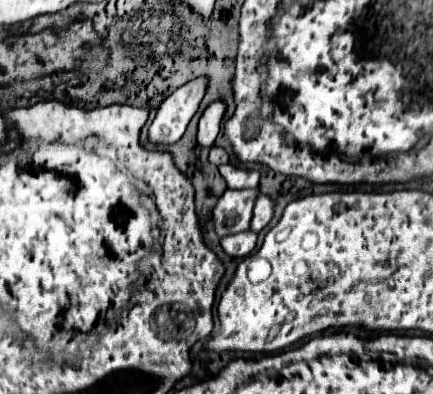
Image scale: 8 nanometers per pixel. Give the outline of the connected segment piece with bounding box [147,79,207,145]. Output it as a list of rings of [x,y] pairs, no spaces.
[[[195,79],[173,91],[157,109],[157,115],[149,127],[147,141],[153,145],[177,143],[191,117],[195,115],[207,89],[207,79]]]

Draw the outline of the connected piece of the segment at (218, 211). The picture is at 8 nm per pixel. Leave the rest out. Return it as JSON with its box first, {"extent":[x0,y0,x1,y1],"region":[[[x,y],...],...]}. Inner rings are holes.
{"extent":[213,189,257,239],"region":[[[227,189],[213,209],[213,223],[215,233],[219,239],[235,233],[243,233],[249,229],[251,211],[257,197],[257,189],[247,191],[233,191]]]}

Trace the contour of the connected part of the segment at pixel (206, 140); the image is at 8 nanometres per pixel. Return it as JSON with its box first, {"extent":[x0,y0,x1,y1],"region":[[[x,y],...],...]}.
{"extent":[197,101,225,147],"region":[[[213,101],[201,115],[199,127],[197,127],[197,143],[201,147],[213,147],[219,129],[221,129],[221,117],[225,113],[225,105],[221,101]]]}

